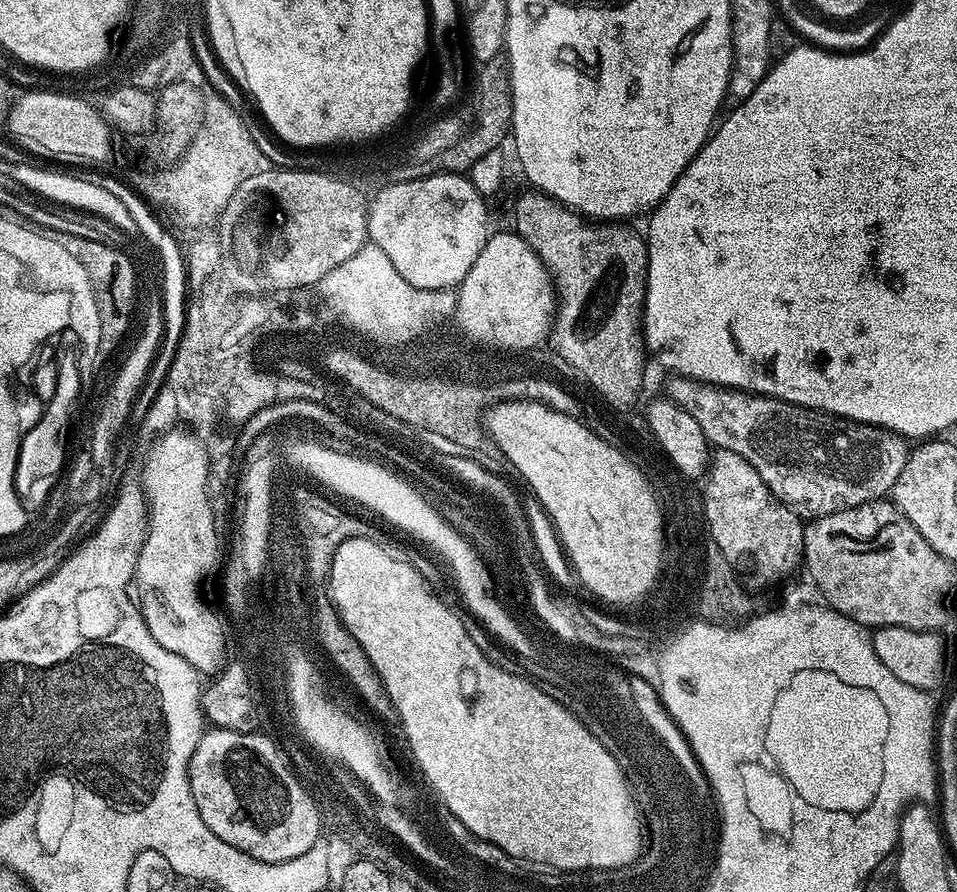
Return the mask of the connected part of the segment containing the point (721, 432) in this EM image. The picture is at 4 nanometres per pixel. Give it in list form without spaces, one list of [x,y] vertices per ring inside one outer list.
[[[672,378],[668,388],[672,391],[669,392],[671,399],[685,407],[690,418],[694,418],[698,426],[702,426],[702,434],[713,449],[734,450],[734,454],[742,454],[742,458],[746,458],[746,462],[750,462],[750,466],[758,470],[769,492],[805,521],[818,520],[826,514],[887,497],[894,482],[898,482],[898,474],[902,474],[902,466],[906,466],[910,448],[905,437],[873,424],[859,424],[773,396],[755,396],[752,392],[702,384],[697,380]]]

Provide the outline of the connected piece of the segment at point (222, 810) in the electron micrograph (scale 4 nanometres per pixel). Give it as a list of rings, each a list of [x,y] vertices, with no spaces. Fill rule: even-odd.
[[[213,727],[211,730],[205,731],[188,763],[190,790],[194,794],[194,806],[198,806],[198,814],[202,814],[202,822],[206,822],[206,826],[210,826],[210,830],[214,830],[214,834],[218,834],[218,838],[222,842],[230,842],[230,846],[234,846],[262,862],[281,864],[294,858],[294,840],[274,840],[274,830],[270,830],[270,832],[258,830],[258,820],[254,822],[252,816],[244,812],[244,808],[242,808],[242,812],[238,812],[238,808],[240,808],[238,790],[240,790],[242,780],[248,780],[248,774],[254,778],[260,774],[260,762],[254,760],[254,756],[260,756],[260,742],[264,742],[264,740],[244,736],[225,728]]]

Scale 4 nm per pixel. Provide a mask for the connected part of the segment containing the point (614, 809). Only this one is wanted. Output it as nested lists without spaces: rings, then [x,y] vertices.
[[[347,539],[346,547],[339,548],[333,555],[326,581],[327,599],[336,609],[340,620],[350,630],[350,634],[366,650],[366,658],[374,666],[378,678],[384,683],[384,689],[391,702],[395,715],[400,715],[400,724],[404,727],[404,736],[408,739],[408,748],[420,767],[423,779],[430,786],[440,788],[440,792],[453,804],[454,814],[458,818],[472,823],[472,834],[477,841],[493,840],[496,847],[505,857],[519,861],[526,855],[535,854],[536,860],[552,860],[552,864],[561,867],[565,872],[582,872],[588,869],[622,868],[634,863],[642,853],[640,832],[642,833],[642,819],[632,797],[623,771],[614,756],[606,750],[606,746],[595,737],[580,719],[576,717],[568,705],[550,698],[529,680],[515,676],[508,672],[464,629],[464,624],[439,600],[432,596],[428,599],[427,583],[422,582],[420,576],[414,574],[411,567],[406,566],[403,559],[388,560],[387,551],[382,548],[372,548],[368,542],[358,543],[355,539]]]

